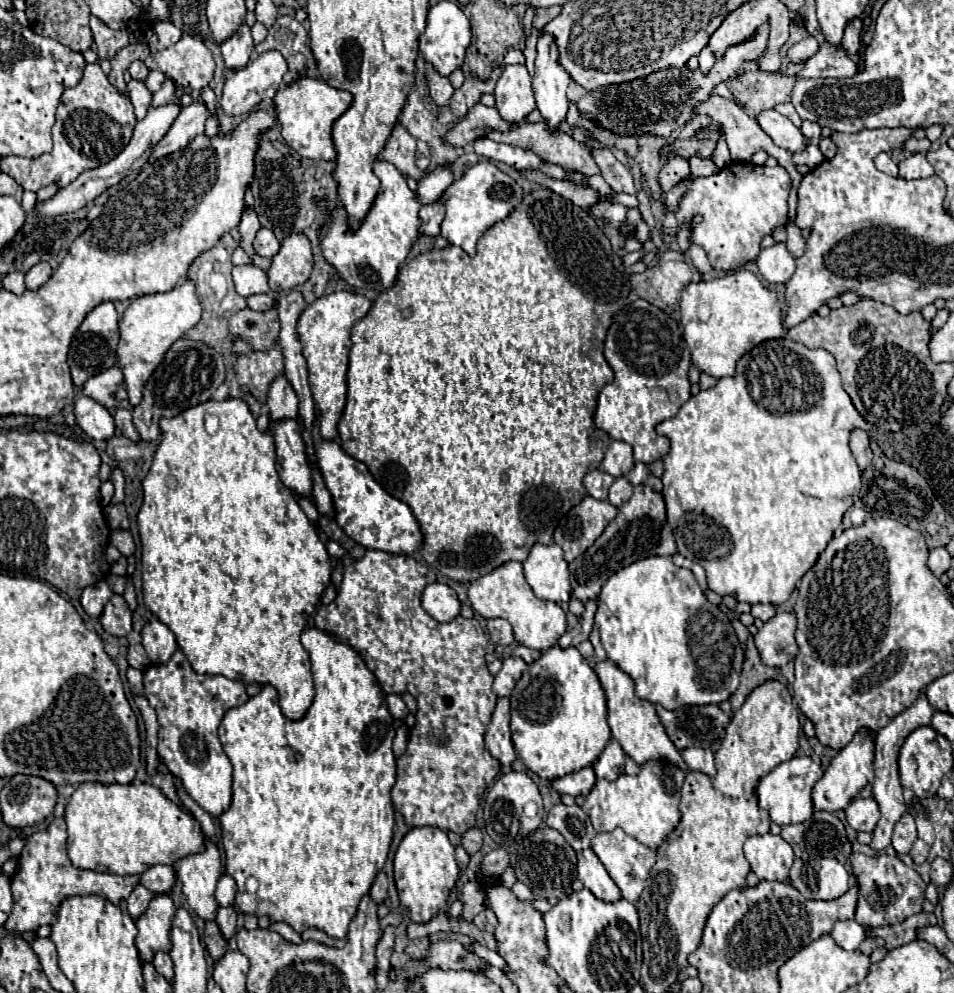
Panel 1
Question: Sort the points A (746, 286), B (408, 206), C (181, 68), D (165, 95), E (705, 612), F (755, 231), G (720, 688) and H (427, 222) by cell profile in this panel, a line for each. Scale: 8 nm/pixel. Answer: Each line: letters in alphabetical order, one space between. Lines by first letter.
A
B
C
D
E G
F
H

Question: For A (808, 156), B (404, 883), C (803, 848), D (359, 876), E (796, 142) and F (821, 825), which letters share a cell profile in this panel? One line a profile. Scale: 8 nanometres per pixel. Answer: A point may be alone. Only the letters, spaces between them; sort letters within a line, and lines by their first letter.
A
B
C F
D
E

